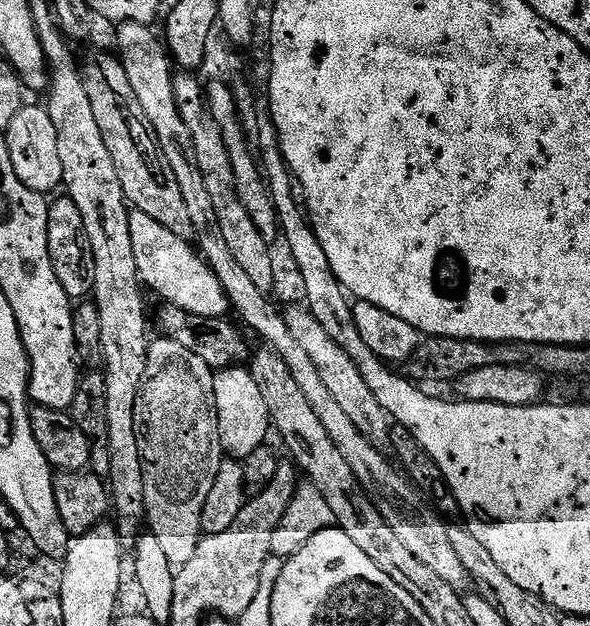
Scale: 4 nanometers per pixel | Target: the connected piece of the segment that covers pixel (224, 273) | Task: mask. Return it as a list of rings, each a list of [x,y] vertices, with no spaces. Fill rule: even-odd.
[[[138,23],[127,24],[123,28],[125,39],[120,51],[118,50],[118,58],[126,69],[126,77],[130,77],[130,85],[138,97],[138,105],[142,105],[142,113],[146,113],[146,121],[150,121],[158,137],[158,145],[174,172],[174,178],[178,181],[178,189],[182,189],[186,210],[190,213],[191,223],[194,224],[195,246],[218,277],[218,281],[222,281],[222,289],[228,297],[231,310],[240,314],[245,323],[243,326],[245,328],[248,326],[258,338],[265,339],[268,342],[265,344],[280,355],[282,361],[286,361],[286,369],[294,373],[294,381],[298,381],[306,401],[310,401],[310,407],[314,409],[314,413],[318,413],[322,425],[326,425],[330,439],[338,445],[350,469],[354,469],[354,477],[358,477],[362,489],[372,500],[378,513],[382,513],[386,525],[390,525],[390,529],[398,533],[406,549],[410,549],[410,553],[414,553],[414,557],[418,557],[422,565],[434,569],[434,573],[438,573],[442,581],[446,581],[456,591],[463,592],[468,587],[467,583],[470,583],[470,576],[466,565],[462,563],[453,532],[448,532],[448,527],[444,524],[447,522],[412,486],[411,479],[403,470],[391,458],[388,460],[384,456],[385,452],[371,443],[356,428],[354,421],[350,421],[350,417],[346,417],[346,412],[339,407],[338,401],[330,397],[330,389],[326,389],[314,361],[310,361],[310,356],[304,352],[302,344],[294,338],[294,333],[286,329],[283,310],[262,289],[258,289],[258,285],[254,285],[254,280],[231,255],[228,244],[222,237],[214,204],[210,202],[210,192],[206,190],[204,174],[198,169],[198,157],[194,153],[194,141],[190,137],[190,129],[186,129],[186,121],[182,121],[182,113],[178,113],[178,105],[174,101],[173,60],[168,54],[167,46],[161,40],[160,43],[156,40],[156,35],[150,28],[151,26]]]

